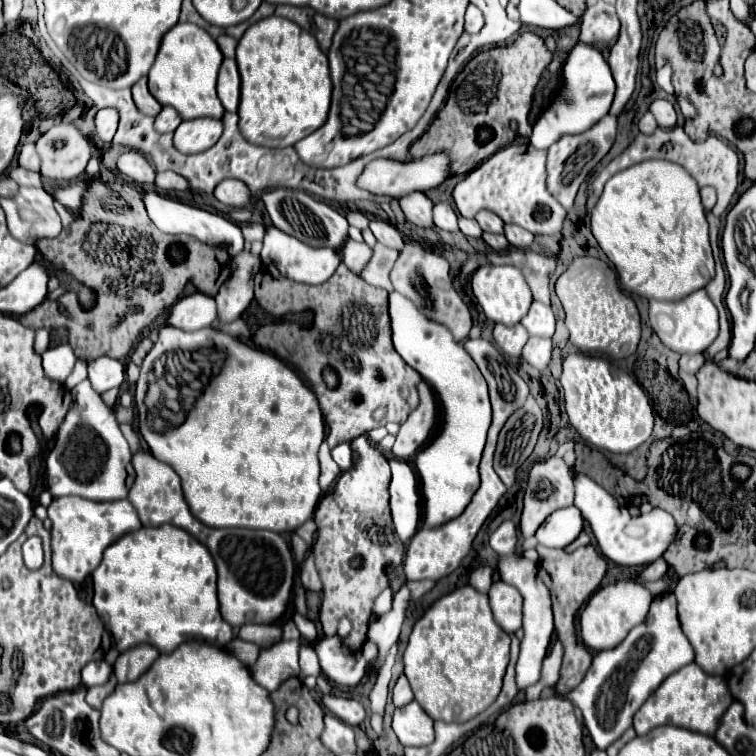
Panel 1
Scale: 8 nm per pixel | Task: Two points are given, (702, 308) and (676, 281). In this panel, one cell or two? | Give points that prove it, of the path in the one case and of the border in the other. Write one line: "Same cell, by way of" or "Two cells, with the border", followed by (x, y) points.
Two cells, with the border (659, 301), (681, 301), (681, 299), (684, 299), (685, 297), (691, 295), (693, 291), (698, 291), (699, 289), (705, 288)

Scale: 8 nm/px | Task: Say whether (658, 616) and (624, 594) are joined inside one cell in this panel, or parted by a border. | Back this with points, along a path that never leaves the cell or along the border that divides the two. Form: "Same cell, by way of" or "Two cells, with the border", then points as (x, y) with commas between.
Two cells, with the border (593, 653), (615, 649), (619, 643), (622, 643), (623, 639), (629, 634), (629, 631), (643, 623), (646, 619), (651, 603), (654, 601), (654, 596)

